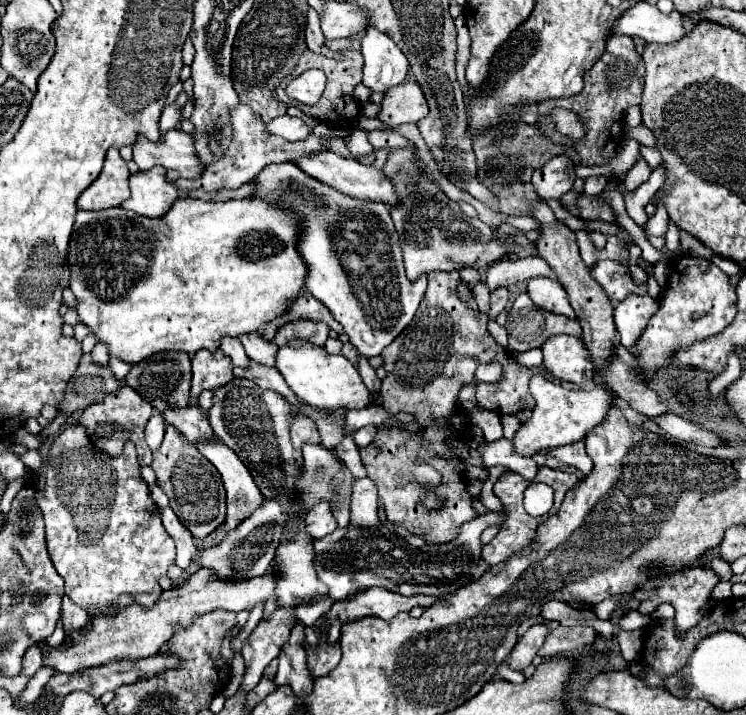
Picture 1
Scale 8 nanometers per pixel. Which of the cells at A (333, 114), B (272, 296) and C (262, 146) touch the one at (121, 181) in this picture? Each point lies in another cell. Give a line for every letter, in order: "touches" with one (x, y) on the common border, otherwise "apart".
A: apart
B: touches (98, 209)
C: apart

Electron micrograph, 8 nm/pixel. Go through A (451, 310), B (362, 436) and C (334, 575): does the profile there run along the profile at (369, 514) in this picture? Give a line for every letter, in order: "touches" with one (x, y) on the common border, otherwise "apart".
A: touches (376, 488)
B: apart
C: touches (364, 526)

